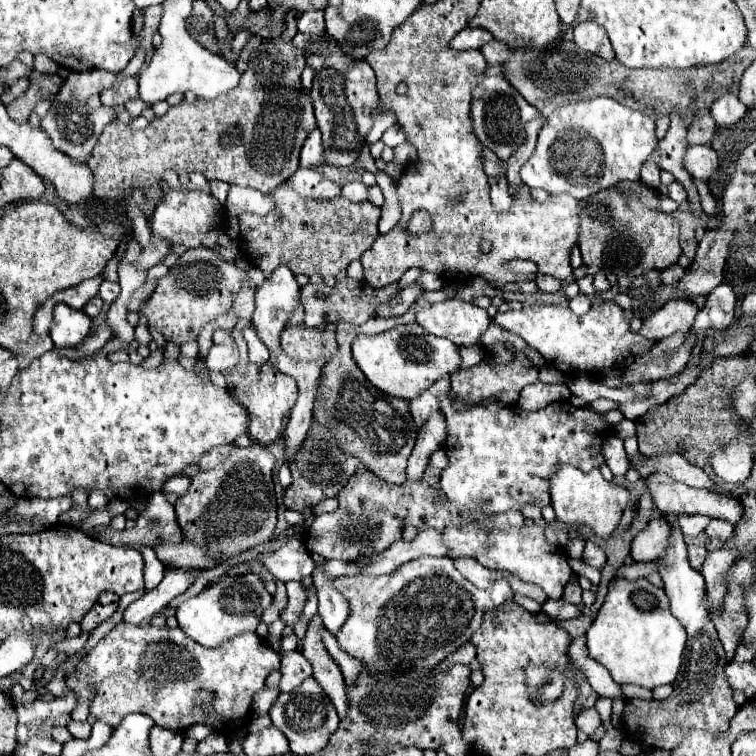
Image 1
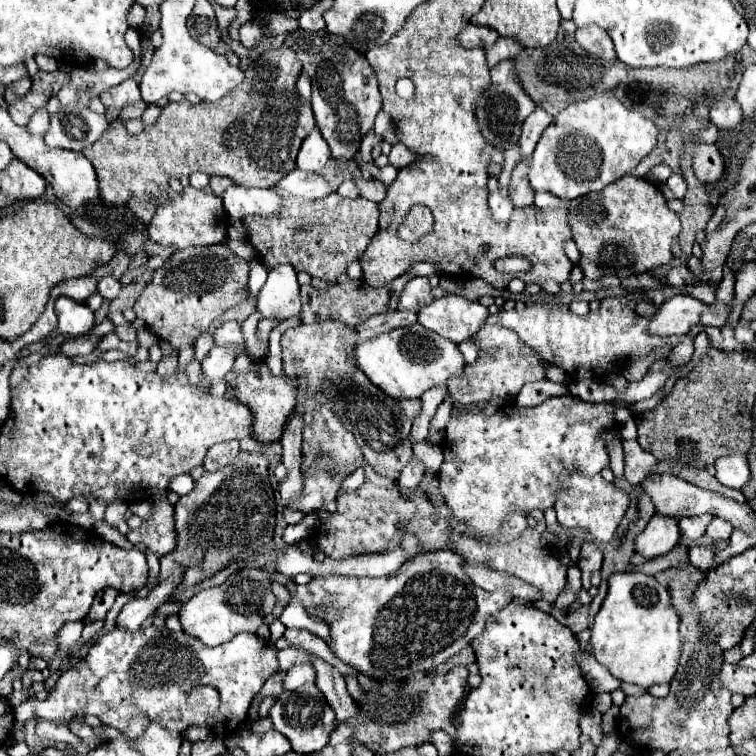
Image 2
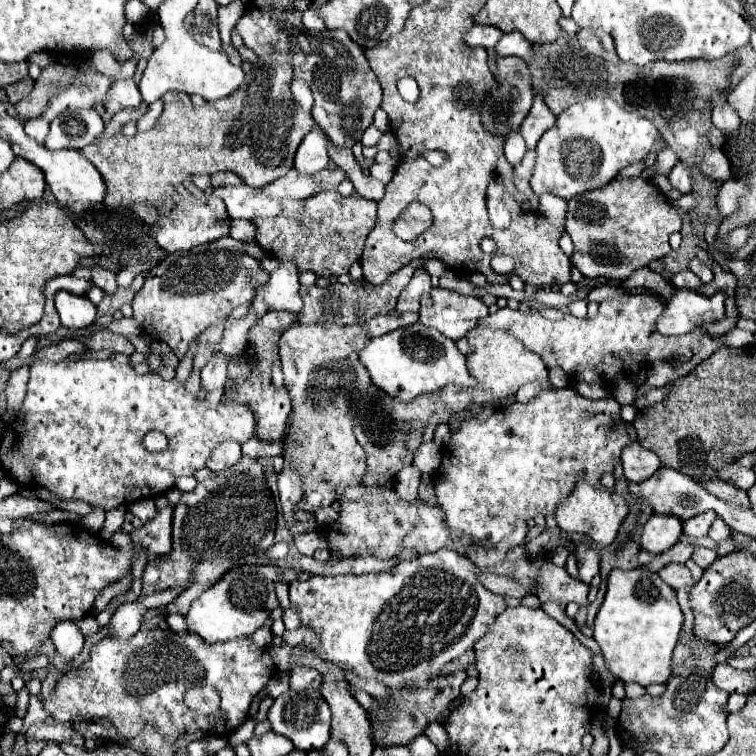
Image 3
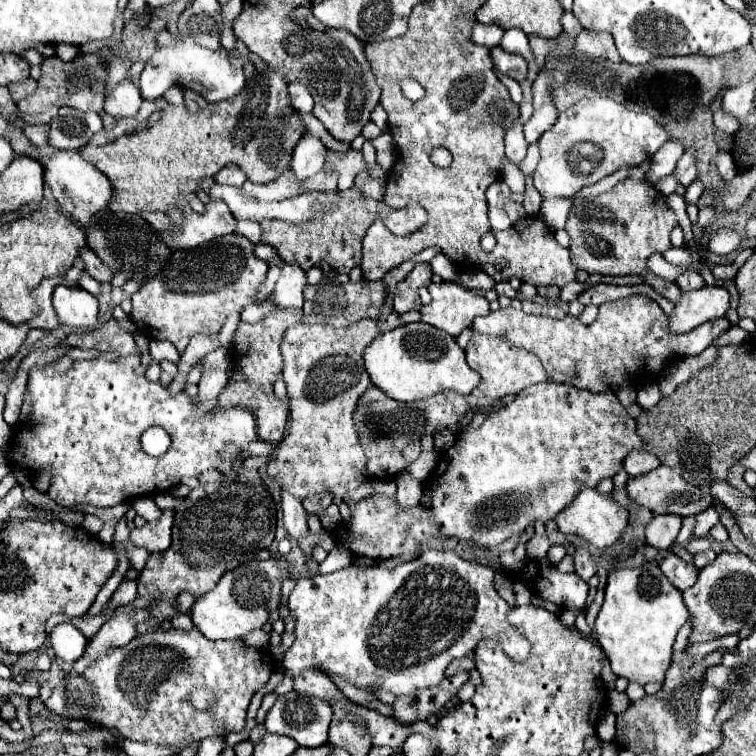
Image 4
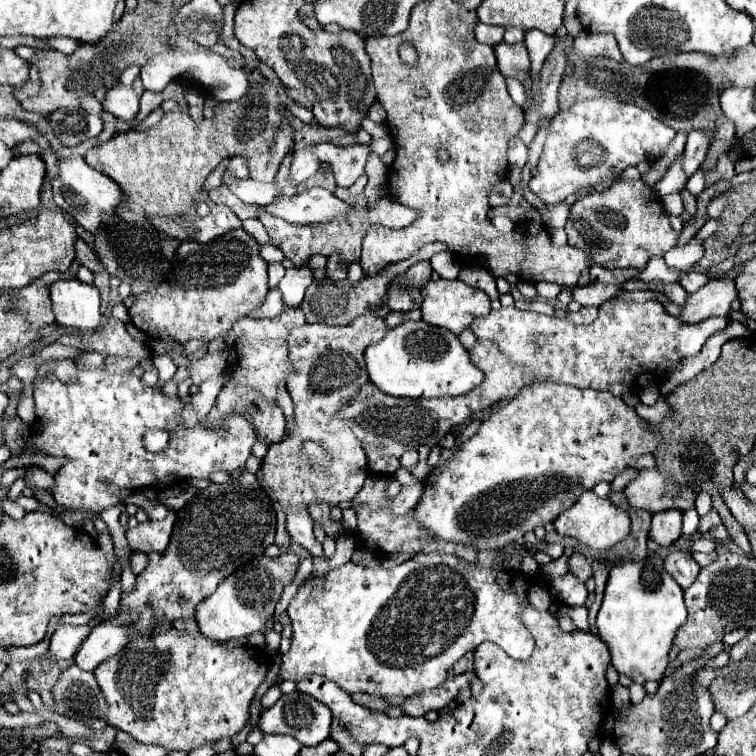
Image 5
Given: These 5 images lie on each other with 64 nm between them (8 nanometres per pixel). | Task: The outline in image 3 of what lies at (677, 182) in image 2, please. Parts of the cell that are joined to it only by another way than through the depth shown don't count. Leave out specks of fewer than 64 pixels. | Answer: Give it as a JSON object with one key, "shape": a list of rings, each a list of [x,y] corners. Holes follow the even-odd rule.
{"shape":[[[676,164],[672,168],[672,174],[668,174],[668,180],[672,184],[672,188],[680,190],[680,194],[688,194],[690,192],[690,174],[686,170],[686,164]],[[672,176],[672,180],[670,180]]]}

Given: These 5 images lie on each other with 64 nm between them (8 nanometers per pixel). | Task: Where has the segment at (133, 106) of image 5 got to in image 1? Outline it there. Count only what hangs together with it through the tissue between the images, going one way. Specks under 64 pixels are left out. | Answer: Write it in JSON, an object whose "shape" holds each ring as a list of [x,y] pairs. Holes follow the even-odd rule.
{"shape":[[[130,76],[122,82],[116,82],[112,88],[100,92],[100,98],[102,98],[104,106],[112,106],[112,108],[124,106],[128,100],[138,98],[138,82],[136,82],[136,78]]]}

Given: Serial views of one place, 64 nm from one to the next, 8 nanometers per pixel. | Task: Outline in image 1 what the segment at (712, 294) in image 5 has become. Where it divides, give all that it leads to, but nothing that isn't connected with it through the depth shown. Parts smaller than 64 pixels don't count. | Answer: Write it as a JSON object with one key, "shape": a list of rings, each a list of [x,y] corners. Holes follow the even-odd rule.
{"shape":[[[670,300],[660,310],[652,312],[648,318],[642,320],[640,334],[648,340],[658,342],[680,332],[686,326],[692,326],[696,312],[698,308],[690,300]]]}

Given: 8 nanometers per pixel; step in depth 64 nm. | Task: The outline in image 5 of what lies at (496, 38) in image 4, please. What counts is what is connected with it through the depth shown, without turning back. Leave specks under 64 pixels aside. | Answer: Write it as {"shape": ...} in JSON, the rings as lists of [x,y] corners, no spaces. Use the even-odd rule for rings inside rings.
{"shape":[[[478,22],[476,28],[474,28],[474,36],[480,44],[488,44],[488,46],[496,46],[502,42],[502,36],[504,36],[504,28],[500,26],[488,26],[488,24],[482,24]]]}

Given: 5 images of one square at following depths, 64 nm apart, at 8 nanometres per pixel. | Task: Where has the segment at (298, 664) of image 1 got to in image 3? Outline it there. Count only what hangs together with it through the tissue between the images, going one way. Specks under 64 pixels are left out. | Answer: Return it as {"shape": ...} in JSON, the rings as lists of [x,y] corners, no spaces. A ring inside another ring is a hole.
{"shape":[[[300,666],[300,668],[294,668],[290,672],[290,690],[306,690],[312,686],[312,682],[318,678],[318,670],[314,668],[308,668],[308,666]]]}

